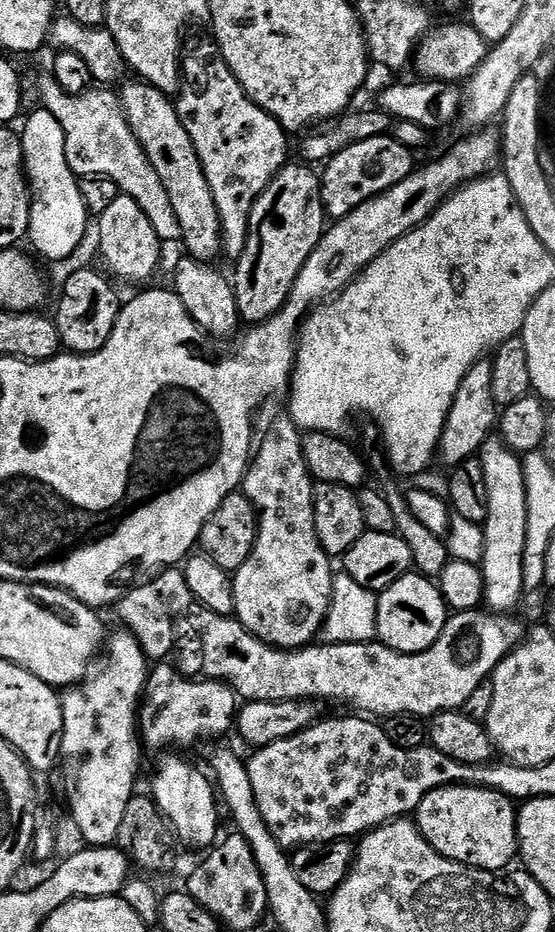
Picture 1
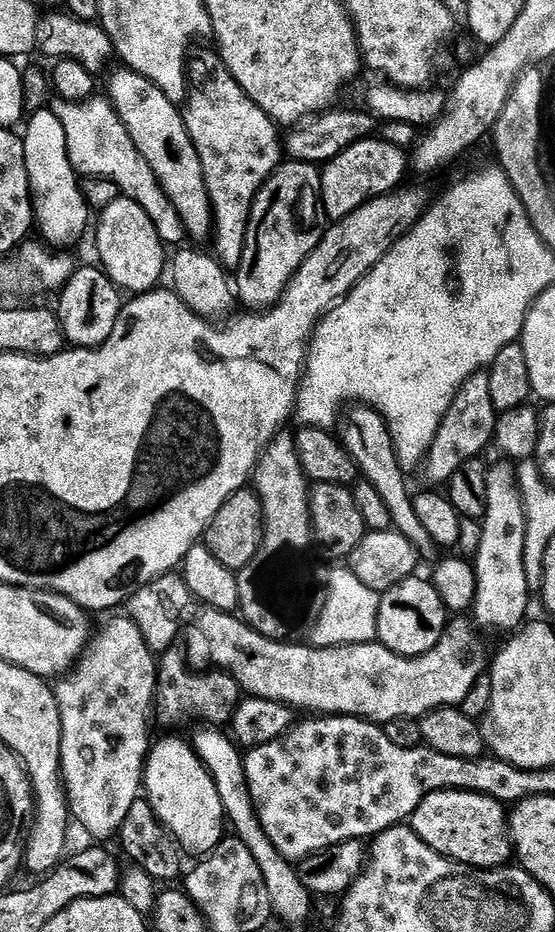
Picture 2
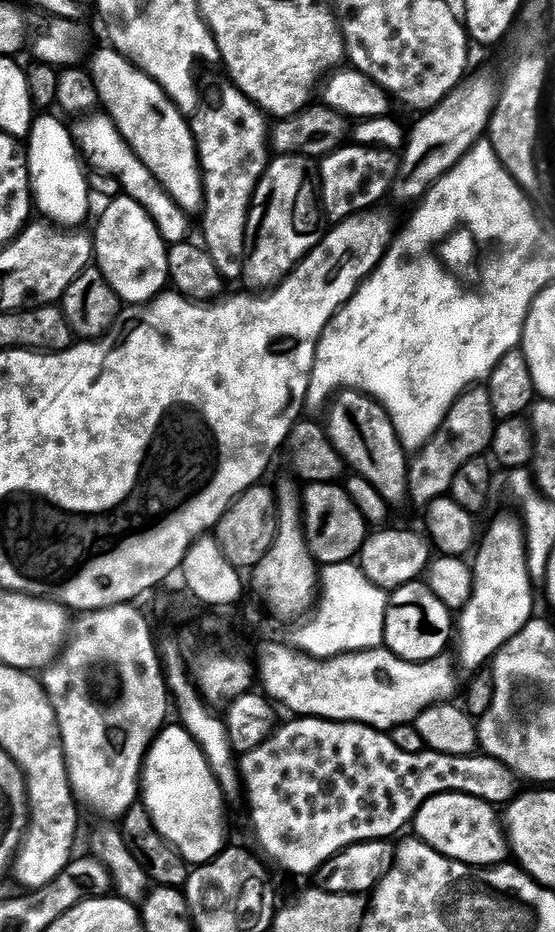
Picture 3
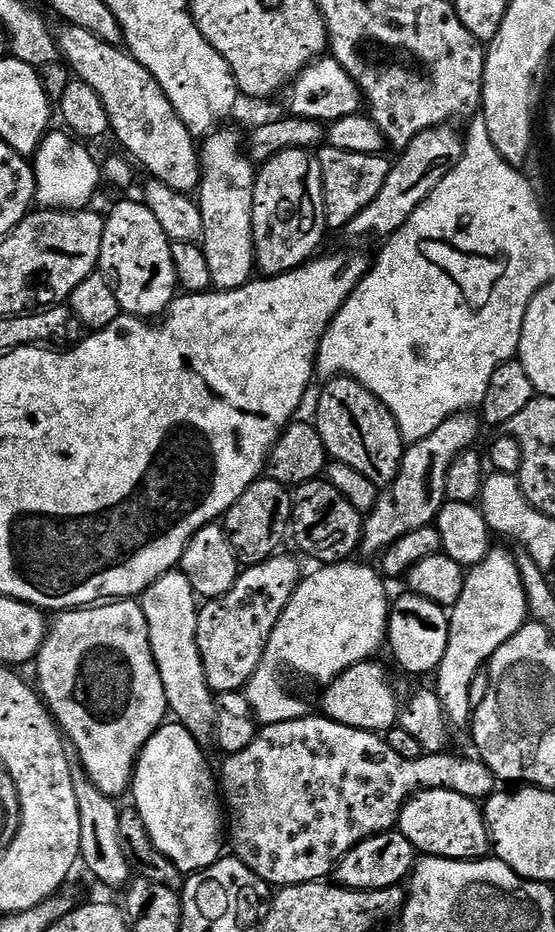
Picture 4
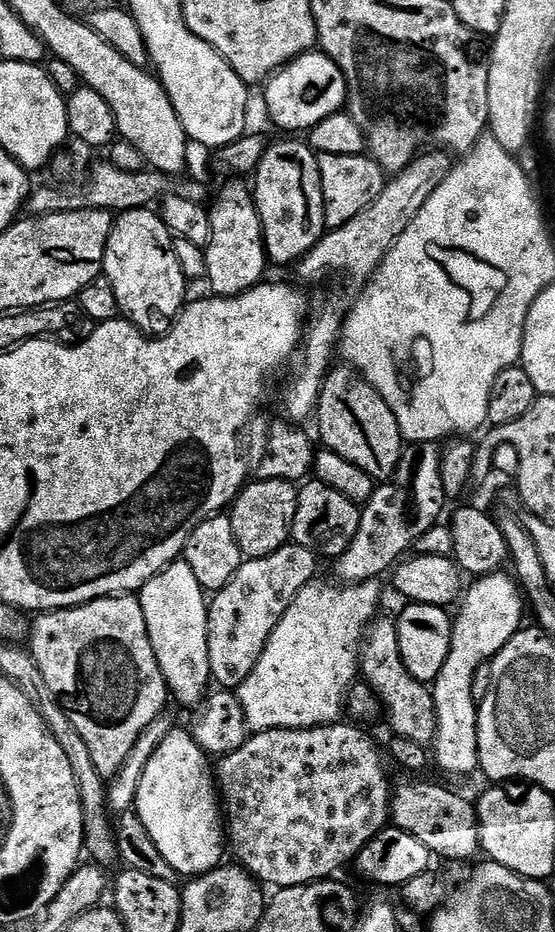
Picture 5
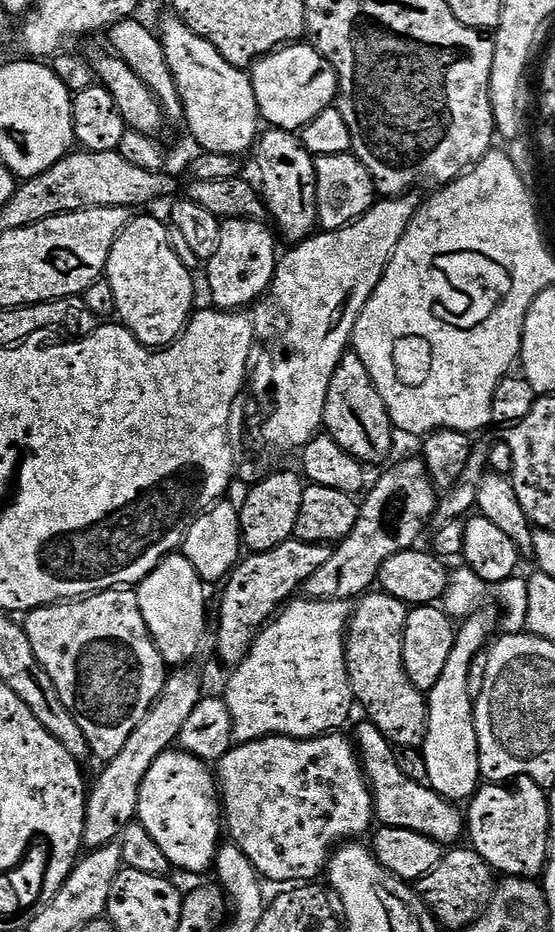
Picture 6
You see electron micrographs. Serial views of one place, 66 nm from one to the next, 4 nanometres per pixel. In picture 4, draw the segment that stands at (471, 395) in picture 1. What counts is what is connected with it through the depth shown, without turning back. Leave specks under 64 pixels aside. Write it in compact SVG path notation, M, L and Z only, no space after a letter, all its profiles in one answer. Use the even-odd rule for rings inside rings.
M471 411L459 412L457 416L444 420L434 434L413 440L405 447L396 480L377 495L376 505L364 516L364 533L360 535L361 553L379 555L398 538L410 534L410 530L422 530L435 521L441 506L446 503L446 474L454 458L475 445L472 443L480 432L480 426L482 420L479 415Z

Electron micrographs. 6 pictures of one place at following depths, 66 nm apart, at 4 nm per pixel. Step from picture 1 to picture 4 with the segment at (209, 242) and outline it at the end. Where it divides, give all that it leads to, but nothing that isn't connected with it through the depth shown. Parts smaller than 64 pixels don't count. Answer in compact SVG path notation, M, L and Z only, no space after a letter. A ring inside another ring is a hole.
M73 24L61 27L61 29L61 32L58 32L58 47L61 57L79 80L86 82L86 86L94 86L94 90L98 90L98 98L102 98L102 106L106 106L111 135L113 137L116 135L117 142L125 148L123 151L141 169L144 167L149 172L147 175L151 179L161 180L163 184L170 186L175 192L195 193L199 189L202 175L198 144L182 122L182 118L178 118L178 114L174 110L170 98L166 98L162 86L158 86L156 79L123 47L108 44L102 38L90 34L90 30L82 30Z

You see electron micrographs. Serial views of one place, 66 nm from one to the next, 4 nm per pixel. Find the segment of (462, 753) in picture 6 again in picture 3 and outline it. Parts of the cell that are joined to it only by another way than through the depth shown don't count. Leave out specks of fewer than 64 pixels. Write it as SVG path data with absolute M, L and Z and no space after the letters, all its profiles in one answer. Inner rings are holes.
M496 520L488 528L488 533L481 535L478 547L475 549L474 557L470 567L472 570L472 593L470 600L464 608L458 612L458 644L460 640L460 664L464 668L480 670L485 667L499 652L500 647L514 634L518 634L528 621L533 619L532 612L532 585L534 579L528 572L528 554L525 544L525 529L519 523L512 520Z

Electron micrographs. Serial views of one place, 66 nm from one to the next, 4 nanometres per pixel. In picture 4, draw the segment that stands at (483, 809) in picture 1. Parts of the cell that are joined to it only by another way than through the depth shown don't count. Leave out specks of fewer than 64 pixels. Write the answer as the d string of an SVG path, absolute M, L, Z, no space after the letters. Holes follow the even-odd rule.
M450 790L417 792L401 810L398 830L420 854L445 856L447 860L478 860L490 852L488 827L481 805Z

